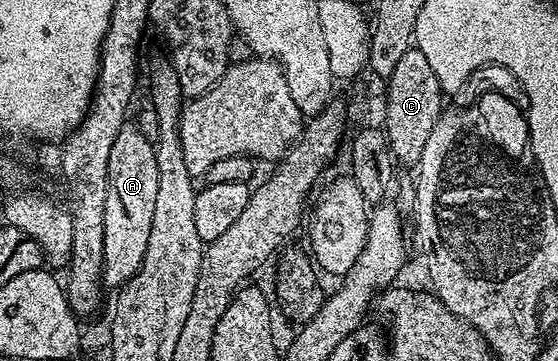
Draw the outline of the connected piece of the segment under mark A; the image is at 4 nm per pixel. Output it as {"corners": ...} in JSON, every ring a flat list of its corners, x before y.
{"corners":[[127,125,119,133,119,137,115,137,115,145,111,148,111,157,108,158,107,166,107,201,106,212,104,214,103,236,102,280,106,288,113,287,112,289,120,289,124,287,127,281,131,281,131,277,135,277,139,273,139,265,143,265,143,253,147,253,147,240,151,238,151,221,155,217,155,197,159,190,159,169,155,165,155,149,153,145,154,142,148,140,136,125]]}

